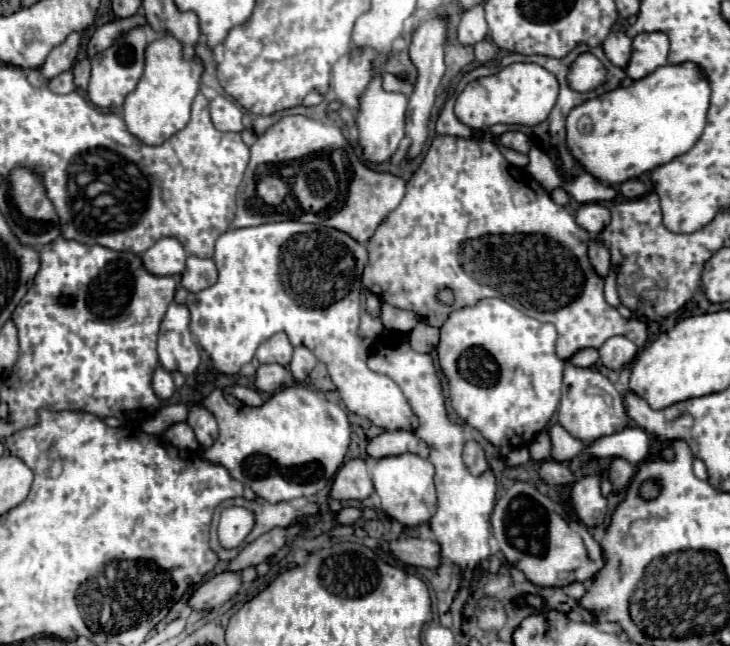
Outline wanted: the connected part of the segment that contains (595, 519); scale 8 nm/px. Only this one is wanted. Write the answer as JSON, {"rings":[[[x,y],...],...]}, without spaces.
{"rings":[[[600,475],[578,479],[570,487],[570,501],[586,527],[596,527],[606,519],[606,497],[600,491]]]}

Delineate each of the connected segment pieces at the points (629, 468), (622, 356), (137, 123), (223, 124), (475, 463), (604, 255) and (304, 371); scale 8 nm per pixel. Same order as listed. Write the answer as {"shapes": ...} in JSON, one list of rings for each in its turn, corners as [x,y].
{"shapes":[[[[614,459],[612,465],[610,465],[610,475],[608,475],[612,485],[614,485],[614,491],[622,491],[628,485],[632,473],[634,473],[632,463],[628,463],[624,459]]],[[[618,335],[618,337],[610,337],[598,349],[598,353],[600,353],[602,365],[606,365],[608,369],[620,369],[630,361],[634,361],[634,357],[638,355],[638,347],[630,339]]],[[[160,35],[146,47],[144,75],[122,105],[126,129],[146,145],[162,145],[190,119],[190,105],[198,93],[202,65],[182,57],[182,45],[172,35]]],[[[222,95],[210,101],[210,115],[212,115],[214,127],[220,131],[234,131],[234,133],[244,131],[242,109]]],[[[472,441],[472,443],[466,443],[464,445],[464,465],[466,469],[474,475],[474,477],[480,477],[480,473],[486,473],[488,471],[488,461],[486,461],[486,455],[484,455],[484,449]]],[[[590,241],[590,247],[588,247],[588,257],[592,261],[592,267],[596,271],[598,277],[606,277],[608,271],[610,271],[610,253],[598,243],[598,241]]],[[[296,347],[294,349],[294,355],[292,355],[292,361],[290,361],[290,373],[294,375],[296,381],[306,381],[310,371],[314,369],[314,365],[318,363],[318,359],[306,349],[306,347]]]]}

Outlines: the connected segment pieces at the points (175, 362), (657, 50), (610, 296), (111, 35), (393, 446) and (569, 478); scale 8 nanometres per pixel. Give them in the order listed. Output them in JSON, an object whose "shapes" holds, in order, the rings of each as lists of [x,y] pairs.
{"shapes":[[[[170,303],[158,337],[158,357],[160,365],[166,371],[180,371],[182,375],[190,376],[196,373],[200,364],[200,351],[194,339],[186,333],[190,321],[190,313],[186,305]]],[[[640,33],[632,39],[632,57],[628,61],[626,77],[638,81],[654,69],[668,63],[668,37],[664,33]]],[[[612,269],[612,273],[604,279],[604,297],[608,301],[608,305],[612,307],[618,307],[620,301],[618,301],[618,293],[616,293],[616,271]]],[[[134,15],[134,17],[128,17],[128,19],[116,19],[112,23],[106,23],[106,25],[98,27],[96,33],[90,37],[90,41],[86,45],[88,57],[94,57],[96,53],[102,53],[104,49],[108,49],[114,43],[114,39],[118,35],[122,35],[124,31],[128,31],[134,25],[144,25],[144,23],[146,21],[144,21],[142,15]]],[[[388,431],[378,437],[374,437],[368,445],[368,455],[370,457],[388,457],[388,455],[400,455],[400,453],[416,453],[424,459],[428,459],[428,445],[418,439],[414,433],[408,431]]],[[[544,459],[544,461],[542,461],[540,477],[542,477],[548,485],[566,485],[566,483],[574,483],[572,471],[566,469],[564,465],[552,461],[552,459]]]]}

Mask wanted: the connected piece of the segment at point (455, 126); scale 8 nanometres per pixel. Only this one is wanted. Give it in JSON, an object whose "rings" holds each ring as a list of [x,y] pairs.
{"rings":[[[448,99],[438,121],[436,121],[436,131],[438,135],[452,135],[452,137],[464,137],[472,139],[472,127],[464,125],[456,115],[454,115],[454,99]]]}

